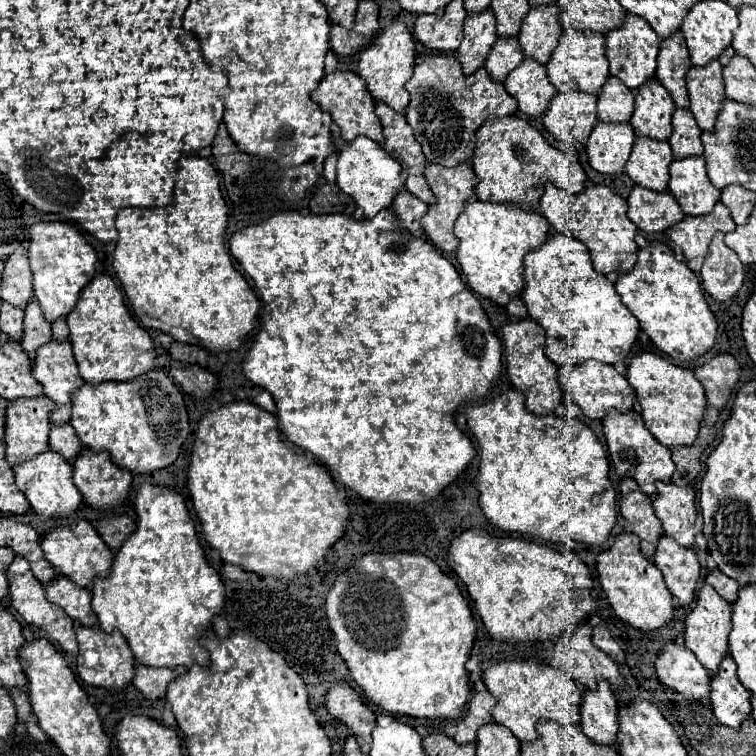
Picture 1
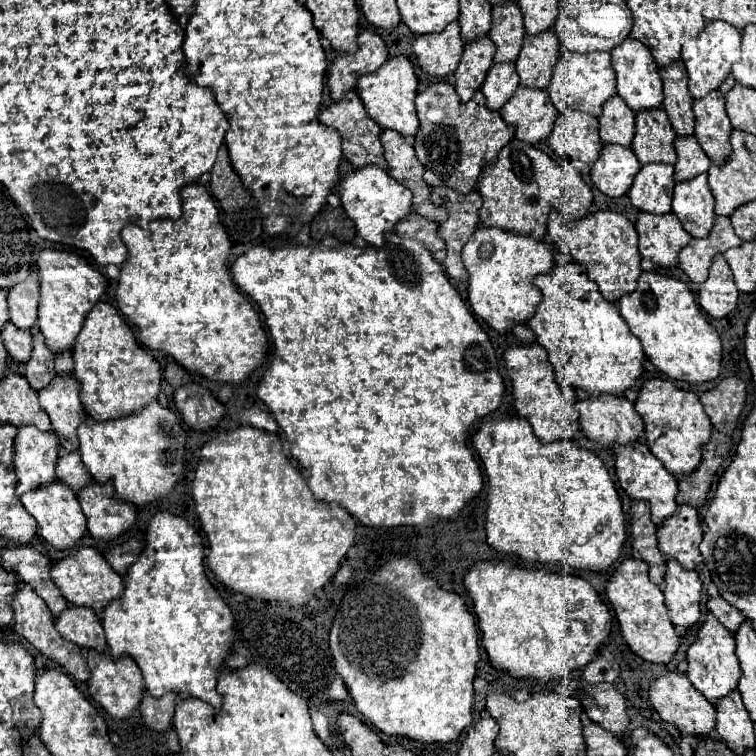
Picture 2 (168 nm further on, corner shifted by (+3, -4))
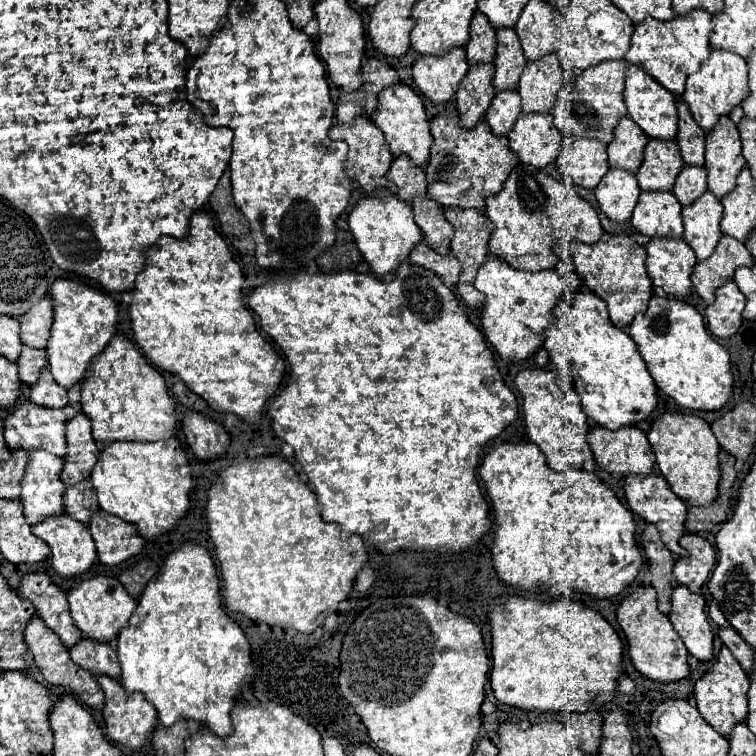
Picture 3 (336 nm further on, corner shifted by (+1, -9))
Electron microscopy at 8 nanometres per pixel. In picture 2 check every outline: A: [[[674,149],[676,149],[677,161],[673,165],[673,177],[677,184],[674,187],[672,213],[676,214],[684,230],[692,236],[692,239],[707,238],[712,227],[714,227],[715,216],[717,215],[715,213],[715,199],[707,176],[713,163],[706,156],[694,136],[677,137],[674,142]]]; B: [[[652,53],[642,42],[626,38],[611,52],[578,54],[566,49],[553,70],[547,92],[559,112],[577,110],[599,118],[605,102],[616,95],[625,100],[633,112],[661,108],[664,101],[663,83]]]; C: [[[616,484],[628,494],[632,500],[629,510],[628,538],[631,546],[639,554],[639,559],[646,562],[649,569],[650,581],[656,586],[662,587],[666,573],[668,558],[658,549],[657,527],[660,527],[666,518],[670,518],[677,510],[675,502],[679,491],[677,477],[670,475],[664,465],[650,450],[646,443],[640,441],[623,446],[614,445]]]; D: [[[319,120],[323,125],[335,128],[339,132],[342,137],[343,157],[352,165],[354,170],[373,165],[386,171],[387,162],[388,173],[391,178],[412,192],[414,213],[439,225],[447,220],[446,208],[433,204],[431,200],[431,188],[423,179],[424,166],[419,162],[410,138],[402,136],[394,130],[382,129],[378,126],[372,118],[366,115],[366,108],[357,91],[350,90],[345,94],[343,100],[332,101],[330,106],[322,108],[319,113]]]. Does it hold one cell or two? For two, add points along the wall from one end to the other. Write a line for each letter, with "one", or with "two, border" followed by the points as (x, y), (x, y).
A: two, border (706, 173), (699, 173), (694, 177), (677, 183)
B: two, border (610, 52), (610, 63), (616, 77), (617, 94)
C: two, border (632, 501), (645, 500), (648, 503), (651, 522), (656, 527)
D: two, border (382, 129), (379, 139), (383, 147), (383, 160), (385, 162)

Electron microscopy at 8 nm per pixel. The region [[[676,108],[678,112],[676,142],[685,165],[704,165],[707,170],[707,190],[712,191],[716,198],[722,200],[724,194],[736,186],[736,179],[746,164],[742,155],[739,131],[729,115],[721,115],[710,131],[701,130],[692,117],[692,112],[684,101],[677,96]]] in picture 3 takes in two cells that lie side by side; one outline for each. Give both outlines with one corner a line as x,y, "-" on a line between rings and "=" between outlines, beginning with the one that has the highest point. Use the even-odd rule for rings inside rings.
677,96
678,112
676,142
685,165
704,165
706,132
701,130
692,117
692,112
684,101
=
721,115
706,132
705,169
707,190
722,200
736,186
736,179
746,164
742,155
739,131
729,115

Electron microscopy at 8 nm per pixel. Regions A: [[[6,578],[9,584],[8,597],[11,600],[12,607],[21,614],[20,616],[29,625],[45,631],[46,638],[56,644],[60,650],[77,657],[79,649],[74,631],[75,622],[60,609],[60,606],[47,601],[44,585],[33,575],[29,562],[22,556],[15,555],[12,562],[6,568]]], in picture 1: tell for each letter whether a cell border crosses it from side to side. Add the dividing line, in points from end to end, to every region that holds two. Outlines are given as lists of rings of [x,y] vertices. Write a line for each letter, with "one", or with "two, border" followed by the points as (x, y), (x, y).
A: one

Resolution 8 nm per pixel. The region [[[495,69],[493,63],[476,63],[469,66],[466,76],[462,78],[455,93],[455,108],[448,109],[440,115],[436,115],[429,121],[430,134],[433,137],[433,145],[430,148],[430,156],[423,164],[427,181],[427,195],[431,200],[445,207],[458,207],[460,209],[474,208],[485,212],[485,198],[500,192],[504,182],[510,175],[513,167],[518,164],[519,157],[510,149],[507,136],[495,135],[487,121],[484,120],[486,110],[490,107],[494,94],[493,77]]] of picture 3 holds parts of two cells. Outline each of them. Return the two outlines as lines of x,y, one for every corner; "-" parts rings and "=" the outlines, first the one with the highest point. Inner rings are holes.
480,62
469,66
454,98
462,127
472,129
485,118
486,110
497,92
493,84
494,75
493,63
=
452,108
429,121
430,134
433,145
430,156
423,164
427,181
427,195
431,200
445,207
458,207
460,209
474,208
485,212
485,198
500,192
504,182
510,175
513,167
518,164
519,157
510,149
507,136
495,135
486,120
476,123
474,128
466,129
460,125
459,113

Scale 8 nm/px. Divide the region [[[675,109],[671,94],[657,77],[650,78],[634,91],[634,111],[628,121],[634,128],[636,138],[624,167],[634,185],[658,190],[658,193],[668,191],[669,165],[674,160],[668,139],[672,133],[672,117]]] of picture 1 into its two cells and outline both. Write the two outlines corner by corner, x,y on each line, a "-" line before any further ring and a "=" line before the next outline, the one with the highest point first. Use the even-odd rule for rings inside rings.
657,77
650,78
634,91
634,111
628,120
636,137
668,140
672,133
675,103
=
636,137
624,171
634,185
658,190
660,193
668,191
669,165
672,160
674,156
668,140

